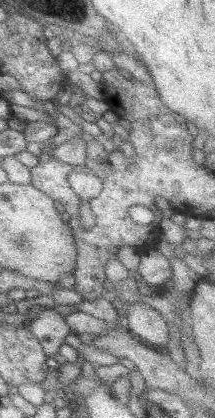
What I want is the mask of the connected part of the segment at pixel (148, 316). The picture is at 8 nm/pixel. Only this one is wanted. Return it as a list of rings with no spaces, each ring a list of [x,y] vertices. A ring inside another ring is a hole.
[[[139,299],[128,304],[125,317],[128,331],[132,331],[142,344],[160,350],[165,350],[169,346],[167,318],[158,310],[148,307]]]

